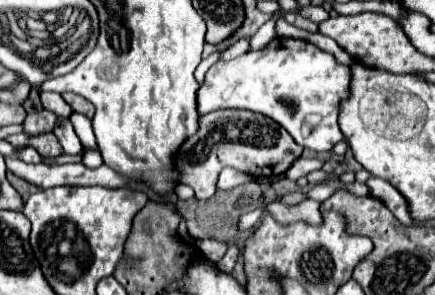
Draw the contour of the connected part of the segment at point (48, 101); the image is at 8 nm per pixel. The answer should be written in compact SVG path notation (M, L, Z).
M42 92L40 94L40 102L42 100L44 100L44 110L54 112L58 118L68 118L72 114L70 104L58 92Z

